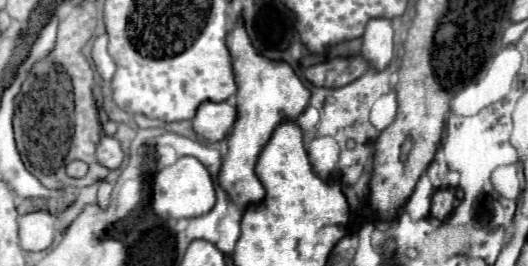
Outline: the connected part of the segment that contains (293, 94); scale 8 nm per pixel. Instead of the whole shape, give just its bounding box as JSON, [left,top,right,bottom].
[218,17,310,209]

